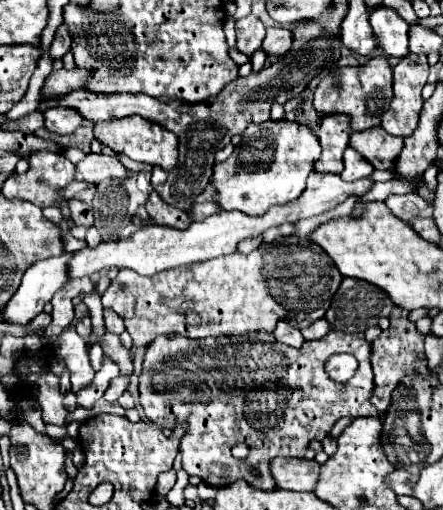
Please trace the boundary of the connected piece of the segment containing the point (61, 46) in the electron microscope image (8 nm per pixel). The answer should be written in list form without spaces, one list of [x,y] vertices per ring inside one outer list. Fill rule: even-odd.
[[[61,25],[61,27],[57,29],[57,35],[55,35],[51,47],[49,47],[49,57],[51,57],[51,59],[61,59],[69,49],[71,49],[71,37],[69,37],[67,27]]]

